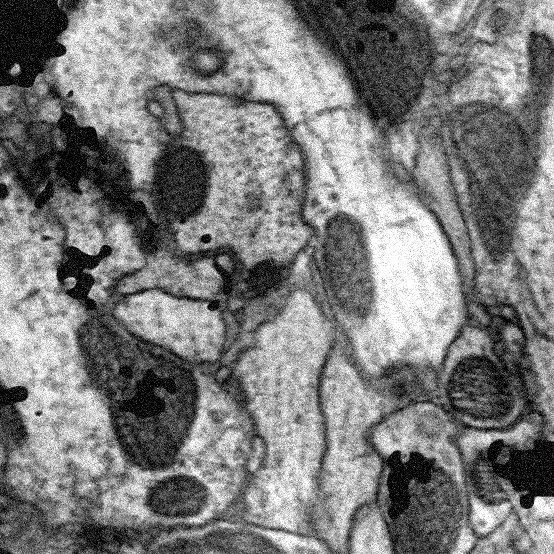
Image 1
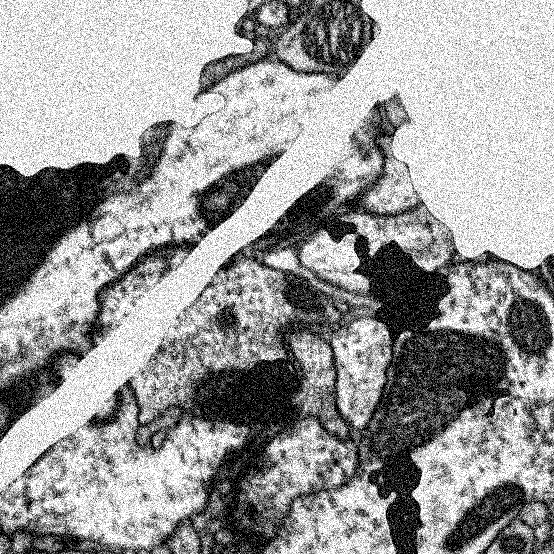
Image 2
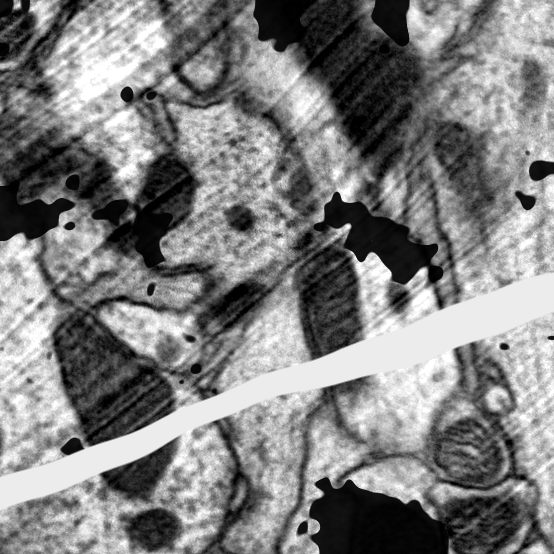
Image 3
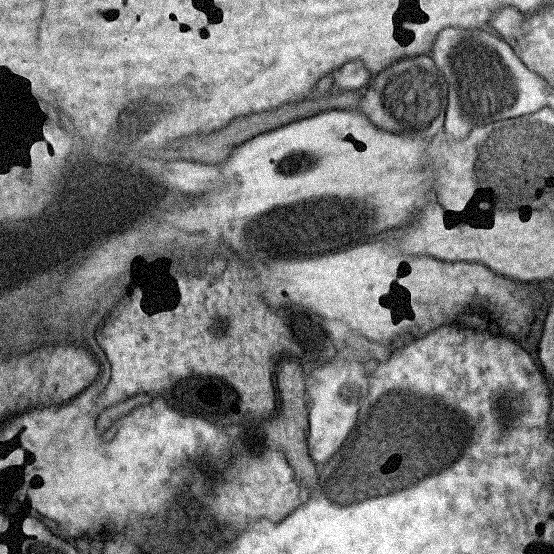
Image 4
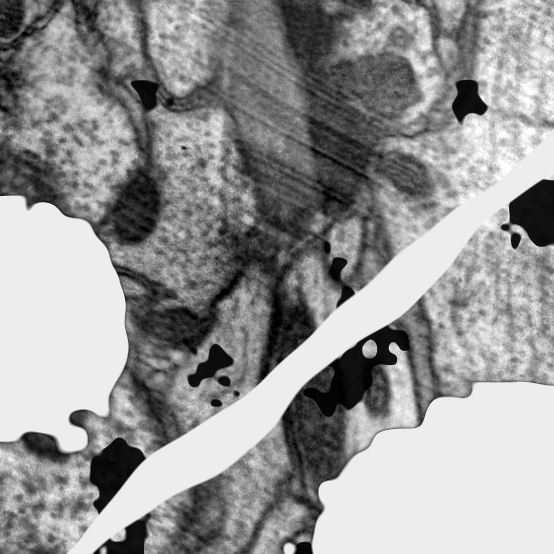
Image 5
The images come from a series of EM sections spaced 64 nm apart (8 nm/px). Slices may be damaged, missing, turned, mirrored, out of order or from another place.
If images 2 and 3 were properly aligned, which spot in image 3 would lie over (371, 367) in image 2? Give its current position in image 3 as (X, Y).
(153, 347)

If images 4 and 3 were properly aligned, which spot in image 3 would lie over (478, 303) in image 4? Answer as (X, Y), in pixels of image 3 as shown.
(258, 501)

